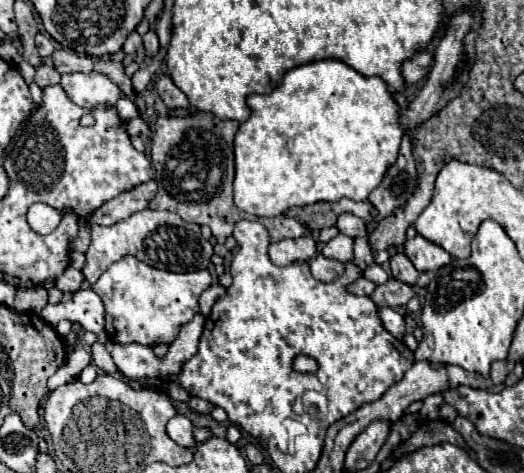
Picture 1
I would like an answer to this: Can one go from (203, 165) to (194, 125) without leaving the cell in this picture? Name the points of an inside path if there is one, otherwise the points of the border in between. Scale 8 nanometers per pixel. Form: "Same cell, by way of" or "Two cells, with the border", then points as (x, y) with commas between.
Same cell, by way of (195, 146)

